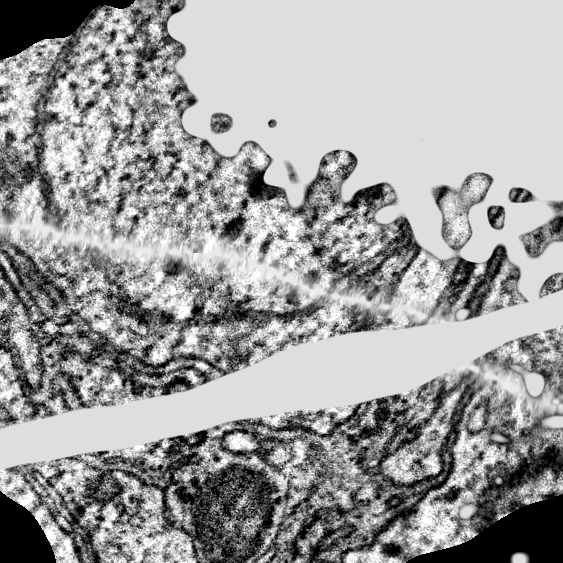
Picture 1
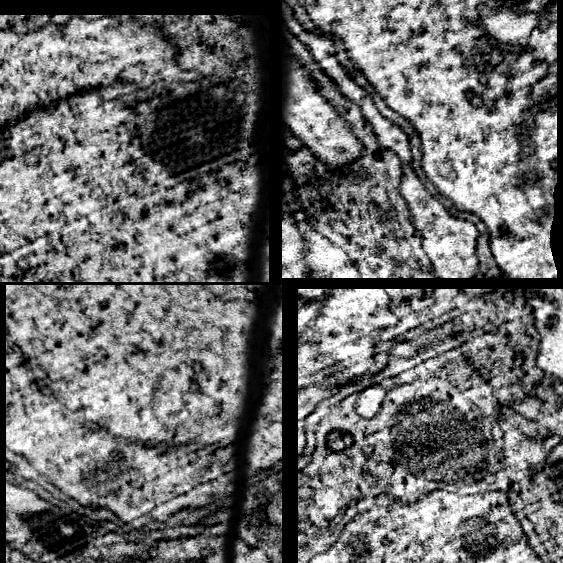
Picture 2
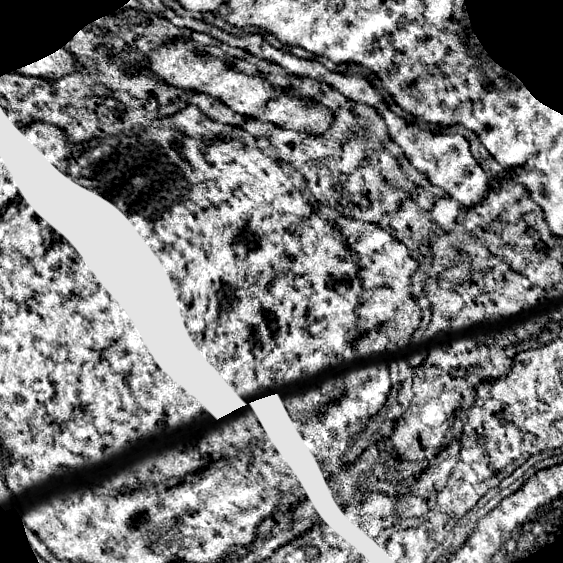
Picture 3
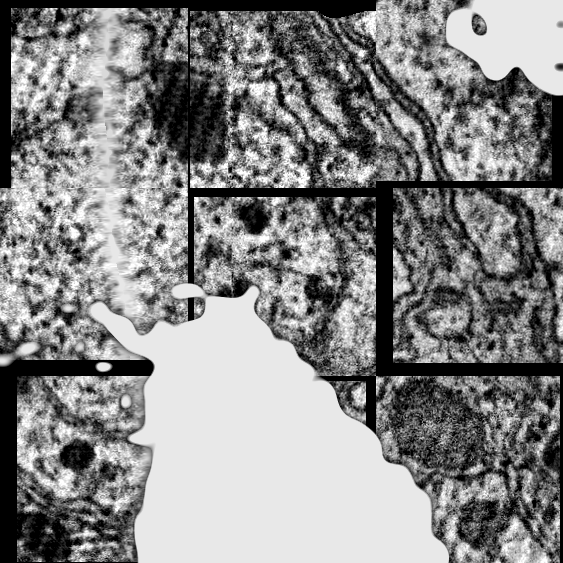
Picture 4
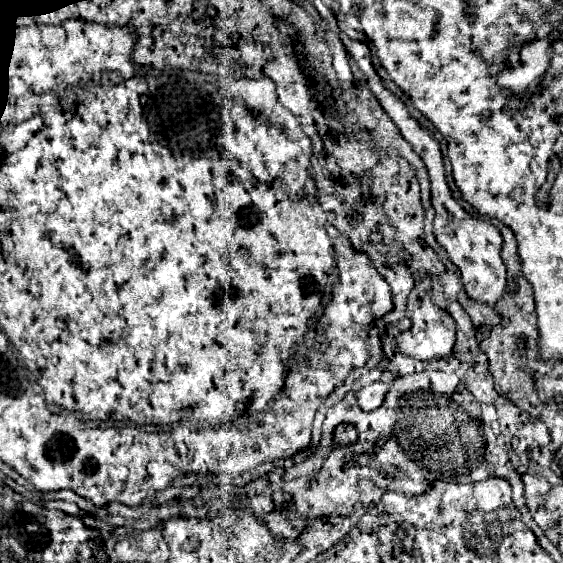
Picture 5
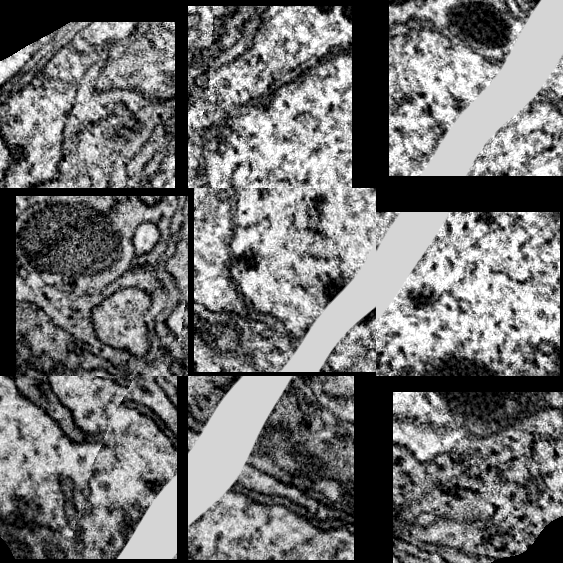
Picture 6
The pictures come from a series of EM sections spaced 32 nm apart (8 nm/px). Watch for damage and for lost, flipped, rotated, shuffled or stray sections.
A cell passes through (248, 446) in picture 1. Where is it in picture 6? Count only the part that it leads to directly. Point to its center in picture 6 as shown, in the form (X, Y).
(145, 236)

